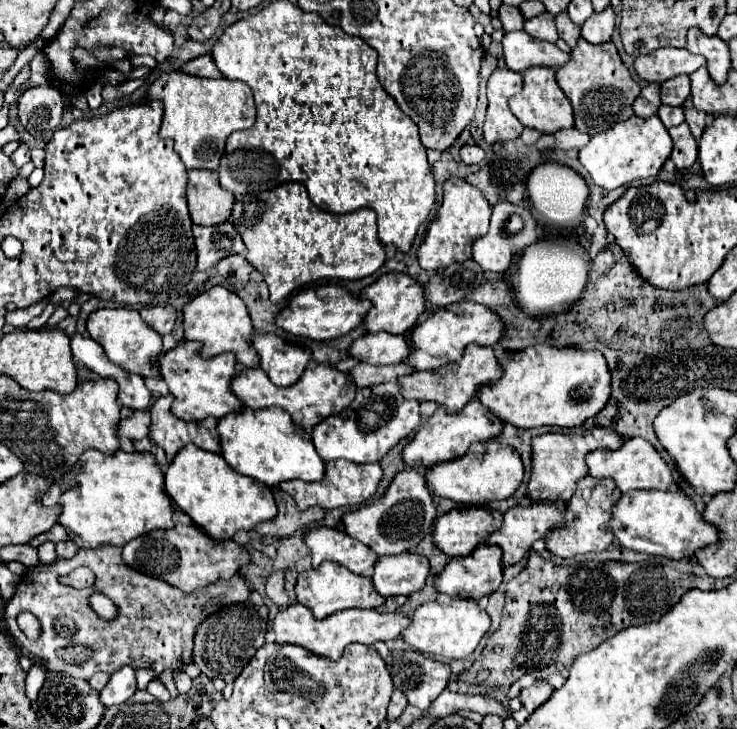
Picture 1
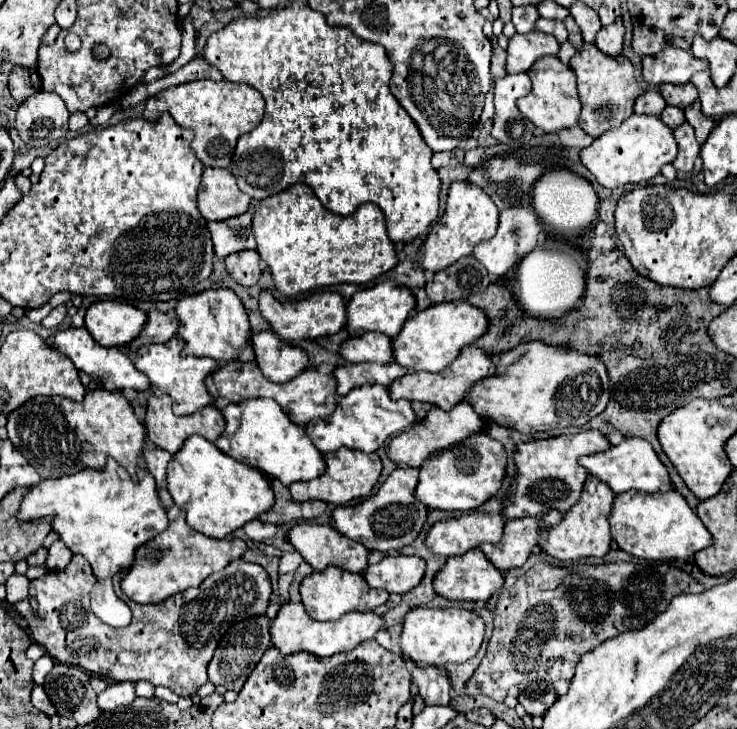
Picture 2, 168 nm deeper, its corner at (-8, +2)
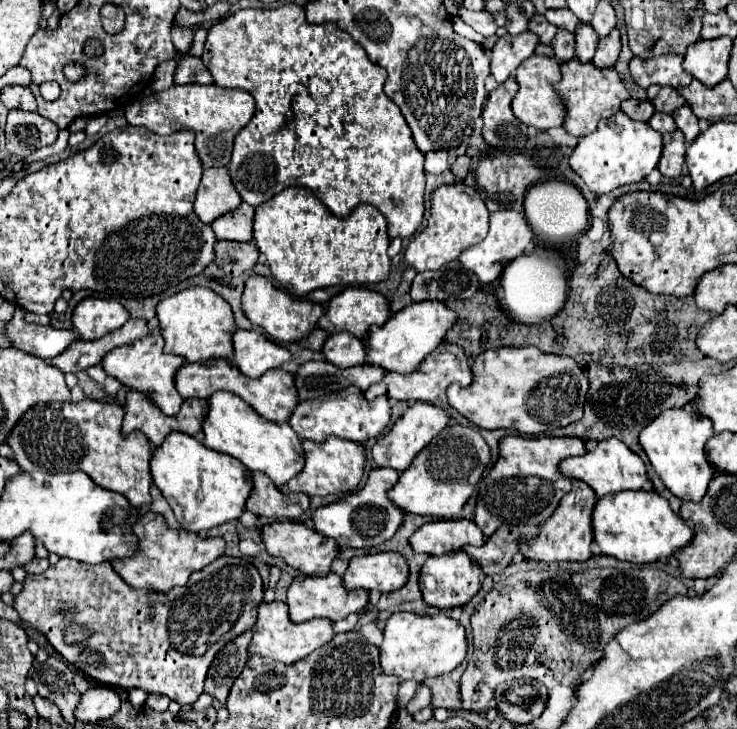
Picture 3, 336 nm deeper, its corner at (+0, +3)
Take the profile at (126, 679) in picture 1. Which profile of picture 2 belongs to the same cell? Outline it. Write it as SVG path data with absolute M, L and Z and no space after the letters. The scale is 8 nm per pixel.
M112 683L106 691L98 695L98 705L102 711L114 711L116 707L130 705L136 699L134 683Z

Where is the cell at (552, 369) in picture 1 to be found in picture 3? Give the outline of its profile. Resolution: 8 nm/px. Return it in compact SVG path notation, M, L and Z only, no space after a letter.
M522 346L522 348L496 348L478 354L472 364L474 380L468 388L460 384L448 386L448 404L468 418L472 424L484 430L498 430L510 428L518 434L548 434L556 428L564 428L582 416L586 392L588 392L588 376L586 370L580 368L572 358L556 356L556 354L542 354L536 346Z

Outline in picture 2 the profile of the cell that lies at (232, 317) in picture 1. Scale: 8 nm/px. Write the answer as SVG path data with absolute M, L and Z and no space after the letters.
M206 289L198 295L184 297L176 305L176 315L180 319L178 335L186 341L184 355L210 357L218 363L226 361L254 361L254 351L250 345L250 323L246 309L232 289Z

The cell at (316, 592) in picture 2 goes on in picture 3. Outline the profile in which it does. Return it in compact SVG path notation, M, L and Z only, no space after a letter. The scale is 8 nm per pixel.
M326 574L326 576L296 576L294 582L288 588L288 606L290 606L290 620L300 624L308 622L312 618L330 618L330 620L342 620L348 614L362 612L362 608L368 604L368 592L366 590L352 590L346 592L342 586L342 578L338 574Z

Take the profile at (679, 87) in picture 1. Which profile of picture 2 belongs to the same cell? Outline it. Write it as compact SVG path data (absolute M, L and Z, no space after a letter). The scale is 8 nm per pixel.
M664 83L664 85L660 85L660 93L668 105L676 105L680 109L686 109L690 103L694 103L698 99L698 91L692 83L684 83L684 85Z

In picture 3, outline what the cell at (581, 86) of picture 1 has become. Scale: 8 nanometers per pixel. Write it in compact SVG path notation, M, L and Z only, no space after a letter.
M572 58L570 62L562 64L560 70L562 70L562 80L556 84L556 92L560 94L560 100L564 102L564 108L566 108L562 128L572 136L580 138L594 132L598 122L620 112L620 104L628 98L628 90L624 88L614 68L600 70L592 62L582 64L578 58Z

